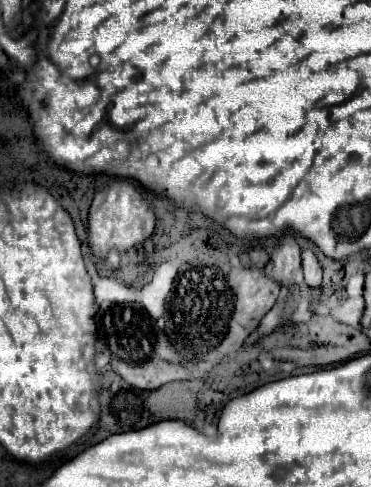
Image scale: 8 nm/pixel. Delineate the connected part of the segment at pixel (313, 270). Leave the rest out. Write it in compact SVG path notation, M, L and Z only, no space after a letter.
M304 249L302 251L302 267L304 267L304 279L308 287L320 287L322 285L322 267L316 259L316 255L312 253L312 249Z

